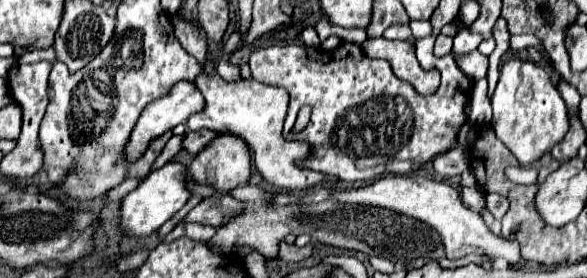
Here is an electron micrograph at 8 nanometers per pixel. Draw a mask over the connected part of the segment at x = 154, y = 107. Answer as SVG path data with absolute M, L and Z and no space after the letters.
M179 81L179 83L175 83L173 89L171 89L171 93L167 93L165 97L161 97L161 99L149 103L147 109L143 111L139 123L135 125L135 129L133 129L133 133L131 133L131 139L129 139L127 147L125 147L127 159L133 161L135 157L139 157L139 155L147 149L149 141L153 141L155 137L163 135L165 131L173 129L173 127L179 125L179 123L187 123L191 115L199 113L199 109L203 109L203 95L199 93L199 89L195 89L195 83L193 83L193 81Z

